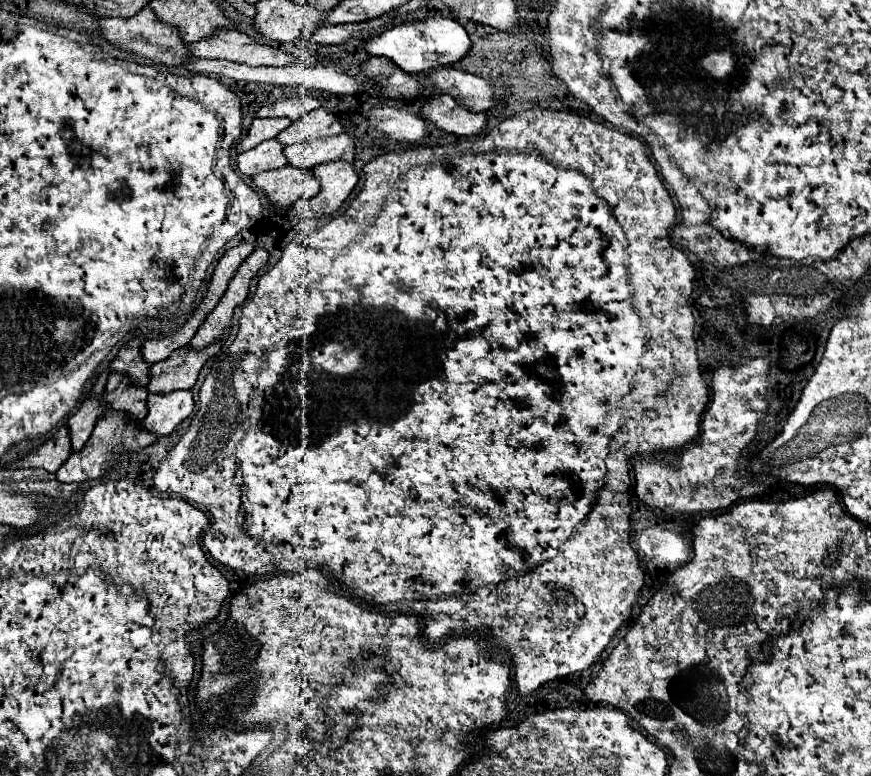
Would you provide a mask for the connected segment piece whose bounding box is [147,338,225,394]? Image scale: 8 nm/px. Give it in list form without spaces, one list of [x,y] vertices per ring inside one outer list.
[[[217,340],[215,344],[209,344],[203,350],[195,350],[189,344],[183,348],[177,348],[169,358],[155,362],[151,366],[151,382],[149,382],[149,392],[163,392],[163,390],[191,390],[199,370],[203,368],[203,364],[215,356],[221,346],[223,340]]]

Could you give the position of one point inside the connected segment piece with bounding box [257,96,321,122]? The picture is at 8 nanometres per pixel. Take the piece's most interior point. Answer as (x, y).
(294, 108)

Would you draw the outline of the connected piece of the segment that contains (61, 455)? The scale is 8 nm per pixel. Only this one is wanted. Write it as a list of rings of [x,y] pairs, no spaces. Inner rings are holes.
[[[61,426],[41,448],[35,448],[31,454],[25,458],[17,460],[15,464],[9,466],[19,466],[19,468],[43,468],[47,472],[57,472],[63,462],[71,456],[71,438],[69,438],[69,428]]]

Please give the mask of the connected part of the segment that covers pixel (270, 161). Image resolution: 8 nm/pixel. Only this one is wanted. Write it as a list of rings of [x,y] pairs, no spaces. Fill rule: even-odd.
[[[275,138],[265,140],[253,150],[237,156],[237,168],[241,174],[247,174],[247,176],[253,176],[257,172],[277,170],[283,166],[287,166],[287,160],[283,158],[283,148]]]

